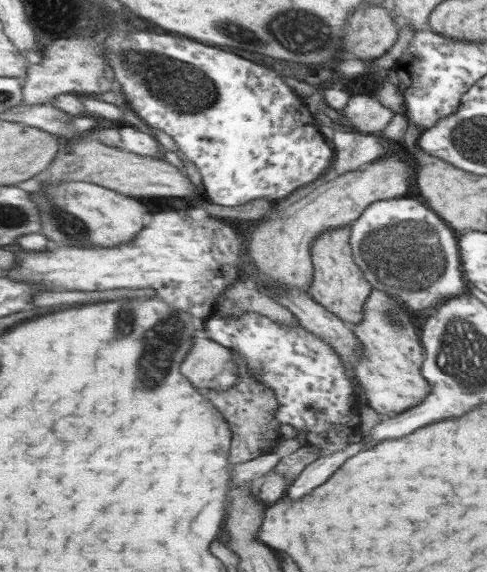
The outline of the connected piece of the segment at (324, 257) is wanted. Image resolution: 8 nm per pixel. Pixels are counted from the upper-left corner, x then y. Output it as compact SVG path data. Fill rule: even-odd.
M351 225L341 227L317 237L312 244L312 262L314 263L314 280L310 287L310 293L317 303L321 303L325 309L337 314L350 326L363 321L364 303L368 299L369 283L364 279L362 271L353 262L353 251L349 245L351 237Z

